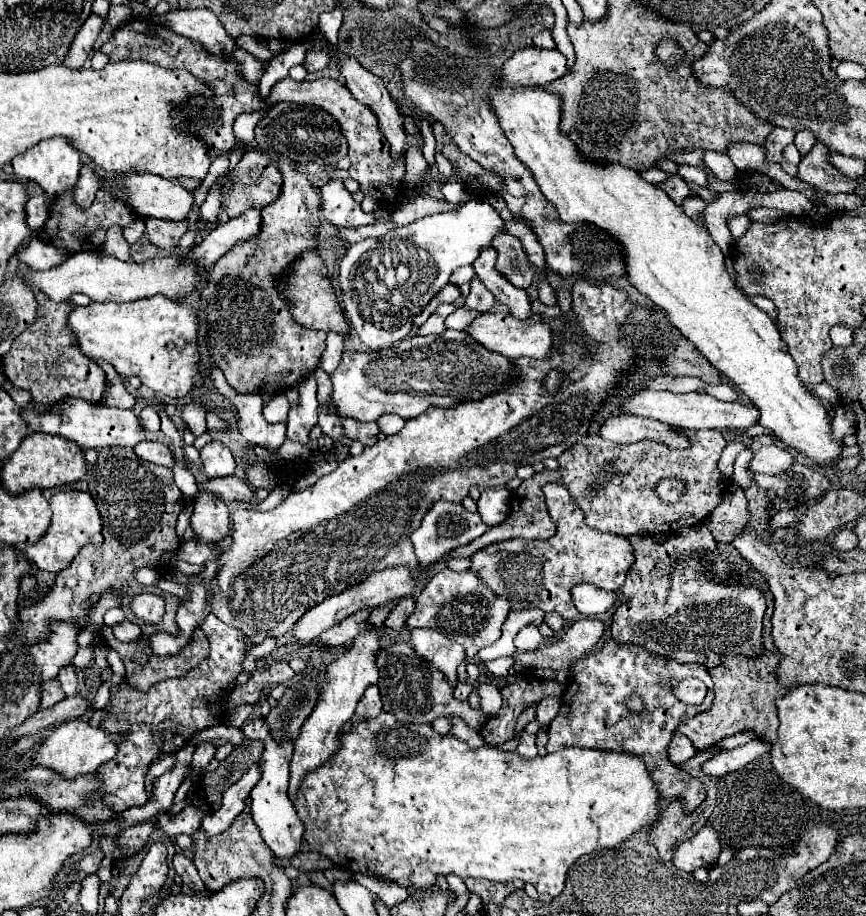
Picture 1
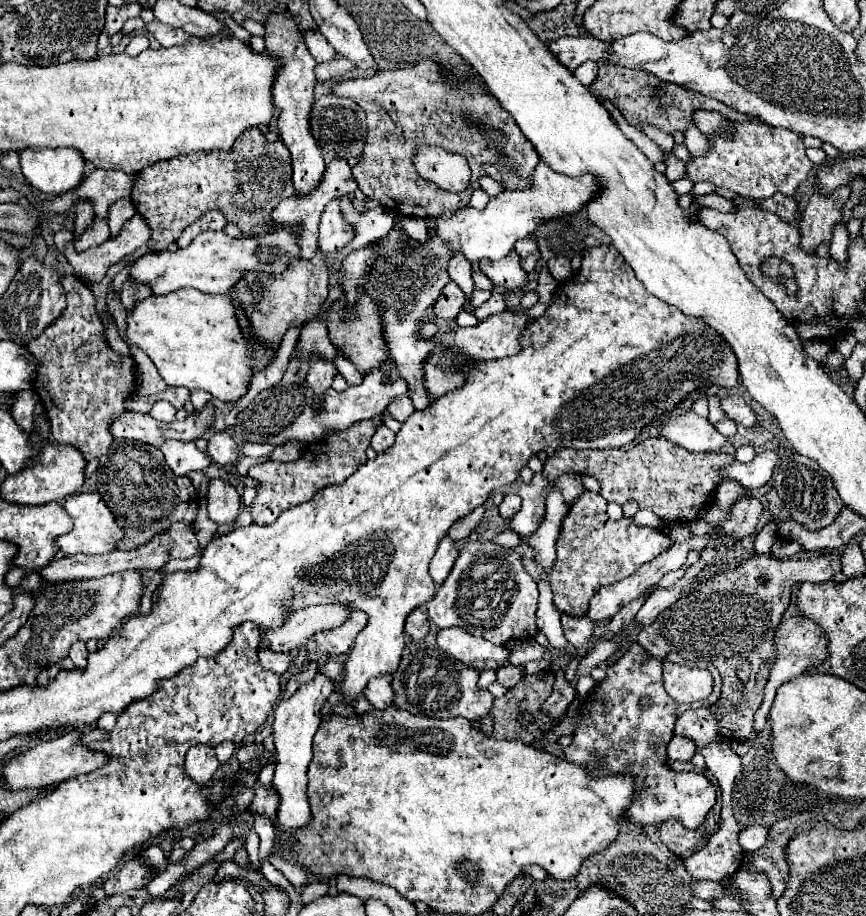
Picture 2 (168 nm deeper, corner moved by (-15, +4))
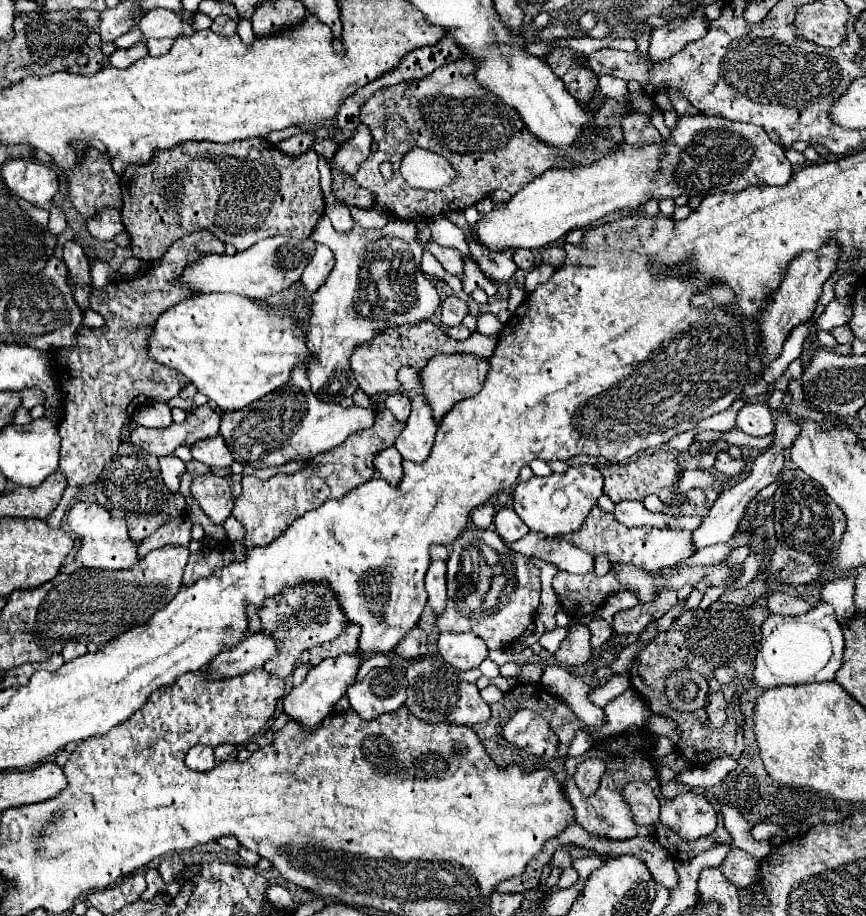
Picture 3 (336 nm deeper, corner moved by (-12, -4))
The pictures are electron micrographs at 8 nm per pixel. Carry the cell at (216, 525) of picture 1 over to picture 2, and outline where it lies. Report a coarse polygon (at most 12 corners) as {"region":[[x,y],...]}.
{"region":[[210,480],[208,514],[218,526],[234,524],[242,500],[232,484]]}

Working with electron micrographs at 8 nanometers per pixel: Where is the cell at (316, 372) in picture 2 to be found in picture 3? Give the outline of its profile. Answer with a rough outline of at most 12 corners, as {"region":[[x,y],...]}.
{"region":[[415,222],[313,242],[335,268],[311,296],[311,390],[359,388],[355,346],[427,320],[437,288],[421,272]]}

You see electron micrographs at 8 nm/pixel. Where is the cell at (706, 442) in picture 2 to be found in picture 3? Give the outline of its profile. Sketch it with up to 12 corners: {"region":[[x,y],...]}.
{"region":[[725,450],[717,452],[714,467],[725,476],[743,472],[745,462]]}

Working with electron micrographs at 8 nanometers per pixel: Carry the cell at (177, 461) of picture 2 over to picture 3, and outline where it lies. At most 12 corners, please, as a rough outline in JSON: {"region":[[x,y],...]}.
{"region":[[177,456],[159,458],[161,476],[177,492],[187,464]]}

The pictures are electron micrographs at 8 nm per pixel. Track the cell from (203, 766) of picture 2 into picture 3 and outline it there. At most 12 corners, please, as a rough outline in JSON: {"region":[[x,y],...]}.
{"region":[[193,746],[185,764],[207,772],[215,766],[213,748]]}

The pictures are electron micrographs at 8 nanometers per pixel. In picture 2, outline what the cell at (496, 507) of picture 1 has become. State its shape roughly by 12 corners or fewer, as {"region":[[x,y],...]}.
{"region":[[508,494],[500,504],[500,516],[512,520],[520,510],[520,496]]}

